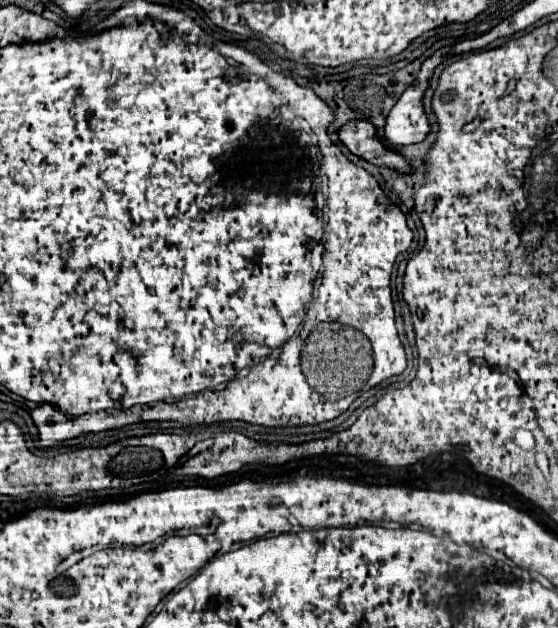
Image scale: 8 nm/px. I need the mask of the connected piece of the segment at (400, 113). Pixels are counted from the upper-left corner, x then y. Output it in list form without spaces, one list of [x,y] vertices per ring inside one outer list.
[[[448,47],[438,50],[428,59],[424,60],[416,80],[404,90],[404,94],[398,98],[398,102],[392,106],[392,110],[386,116],[384,124],[384,138],[386,142],[394,146],[408,146],[422,142],[424,136],[430,130],[428,118],[424,114],[422,96],[428,88],[429,80],[436,68],[446,56]]]

